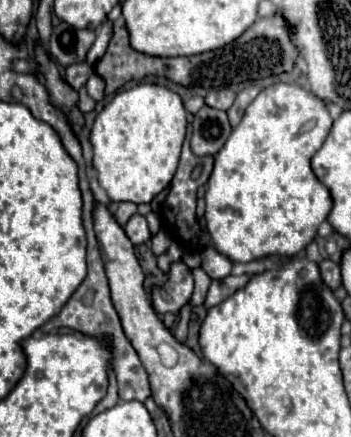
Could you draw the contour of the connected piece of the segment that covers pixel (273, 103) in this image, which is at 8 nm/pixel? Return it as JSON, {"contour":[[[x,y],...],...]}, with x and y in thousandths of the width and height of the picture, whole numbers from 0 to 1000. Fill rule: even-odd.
{"contour":[[[781,190],[758,204],[741,208],[741,217],[707,240],[707,249],[695,254],[695,268],[684,277],[684,286],[672,295],[661,295],[661,309],[650,314],[644,332],[615,350],[610,359],[610,391],[587,419],[587,446],[581,446],[581,460],[587,460],[587,515],[593,515],[593,533],[598,533],[598,547],[615,565],[621,579],[644,584],[661,602],[712,602],[712,597],[729,597],[729,593],[752,593],[752,588],[769,588],[769,584],[798,584],[798,588],[843,588],[849,579],[860,579],[877,556],[895,551],[900,533],[906,533],[906,519],[912,510],[934,497],[940,478],[946,478],[946,451],[940,451],[940,437],[900,410],[900,400],[889,396],[883,387],[883,364],[889,355],[917,336],[917,327],[929,323],[934,314],[934,300],[946,291],[946,268],[934,263],[934,249],[929,249],[929,236],[895,217],[883,217],[872,204],[860,204],[855,195],[826,195],[826,190]]]}

